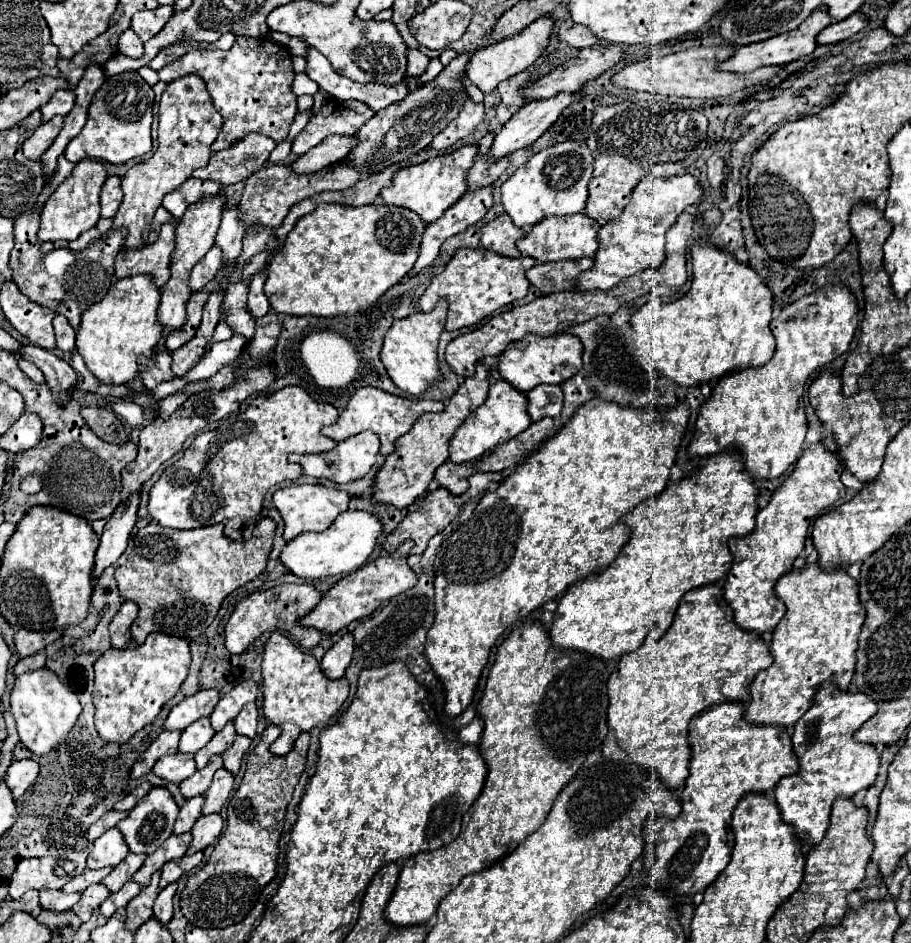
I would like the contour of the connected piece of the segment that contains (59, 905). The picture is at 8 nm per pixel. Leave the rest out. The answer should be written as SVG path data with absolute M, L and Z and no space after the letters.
M43 888L39 890L39 898L41 898L41 906L49 908L49 910L69 910L79 902L79 892L77 894L65 894L63 890L51 890L51 888Z

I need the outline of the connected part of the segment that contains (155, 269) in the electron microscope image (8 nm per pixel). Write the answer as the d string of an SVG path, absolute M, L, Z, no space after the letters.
M163 224L157 242L147 244L141 250L125 248L115 258L115 276L117 280L129 278L135 274L149 274L157 288L163 288L169 280L169 262L175 246L175 226Z

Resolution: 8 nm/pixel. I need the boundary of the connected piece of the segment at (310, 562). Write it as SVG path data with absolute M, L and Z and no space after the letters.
M345 510L329 526L329 530L305 532L299 534L295 540L287 542L287 546L281 552L281 562L289 572L309 580L343 574L343 572L349 574L359 570L367 562L367 558L375 550L381 532L383 532L383 522L379 520L379 516L365 510Z

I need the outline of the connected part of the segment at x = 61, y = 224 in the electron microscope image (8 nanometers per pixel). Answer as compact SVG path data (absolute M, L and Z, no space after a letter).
M81 160L75 164L71 176L57 186L57 190L47 198L41 210L41 226L39 240L41 242L57 242L57 240L77 240L85 230L95 228L99 220L99 192L107 178L107 172L99 160Z

